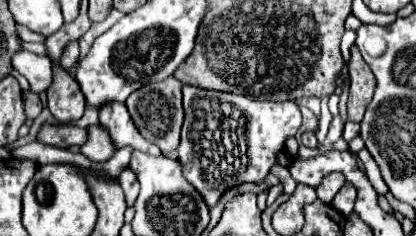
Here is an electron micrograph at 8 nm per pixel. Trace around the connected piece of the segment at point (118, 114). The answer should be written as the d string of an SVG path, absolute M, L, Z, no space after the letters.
M104 103L100 107L100 125L104 125L110 135L112 135L112 141L116 143L116 147L124 147L124 145L130 145L138 151L144 151L144 153L150 153L150 155L159 156L160 149L154 145L154 143L148 143L136 129L136 125L132 123L130 119L130 113L126 109L124 103Z

